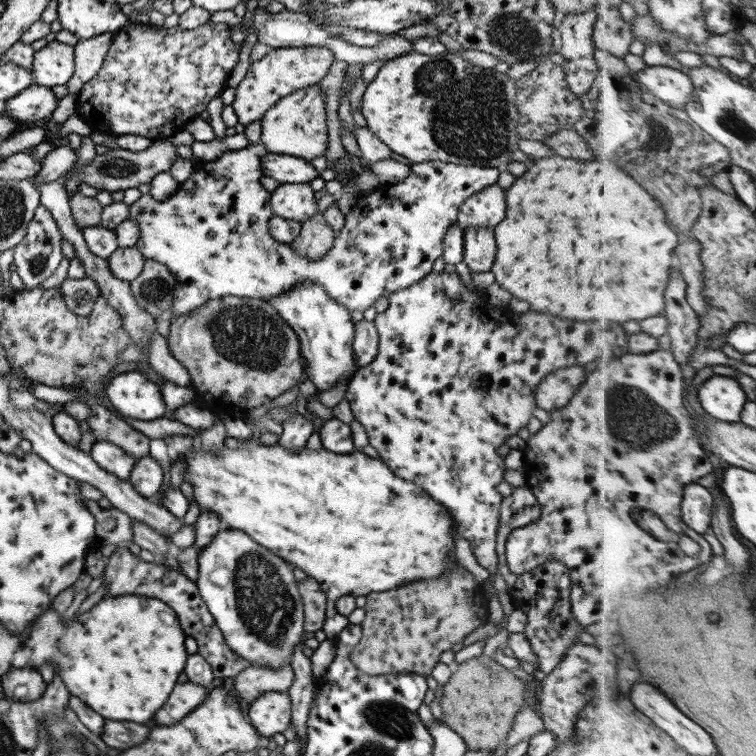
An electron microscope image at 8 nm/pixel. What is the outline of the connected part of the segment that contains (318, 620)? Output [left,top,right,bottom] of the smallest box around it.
[295,580,327,635]

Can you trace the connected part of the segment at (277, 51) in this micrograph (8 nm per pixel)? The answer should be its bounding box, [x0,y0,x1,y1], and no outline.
[231,46,335,124]

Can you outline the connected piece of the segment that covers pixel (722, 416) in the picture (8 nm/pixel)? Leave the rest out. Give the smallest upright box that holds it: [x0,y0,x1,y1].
[698,375,747,423]

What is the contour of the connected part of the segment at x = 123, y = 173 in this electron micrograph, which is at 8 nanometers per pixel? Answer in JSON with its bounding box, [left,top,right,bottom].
[65,139,177,196]

